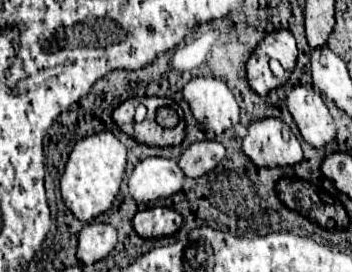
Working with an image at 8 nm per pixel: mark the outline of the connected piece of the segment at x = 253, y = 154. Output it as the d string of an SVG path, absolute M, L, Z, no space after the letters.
M276 118L256 120L242 142L244 154L260 168L294 166L302 162L302 148L290 128Z

